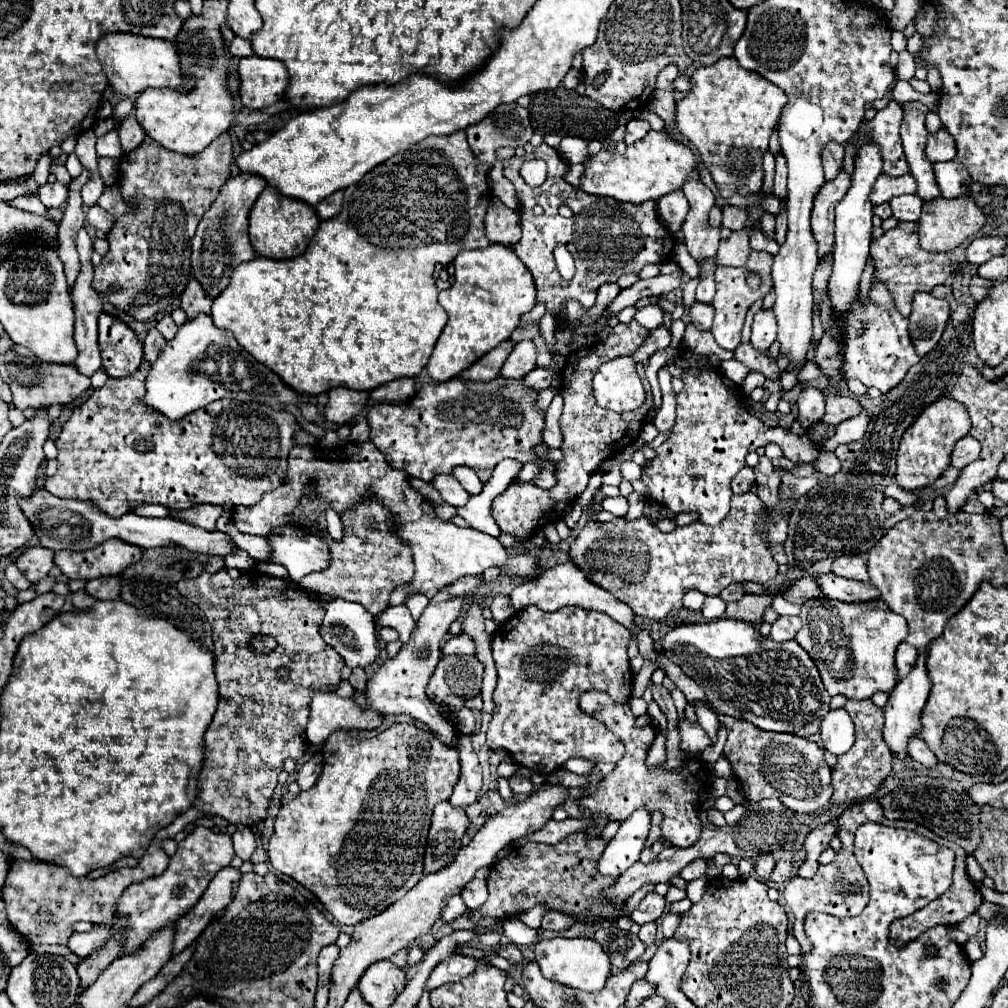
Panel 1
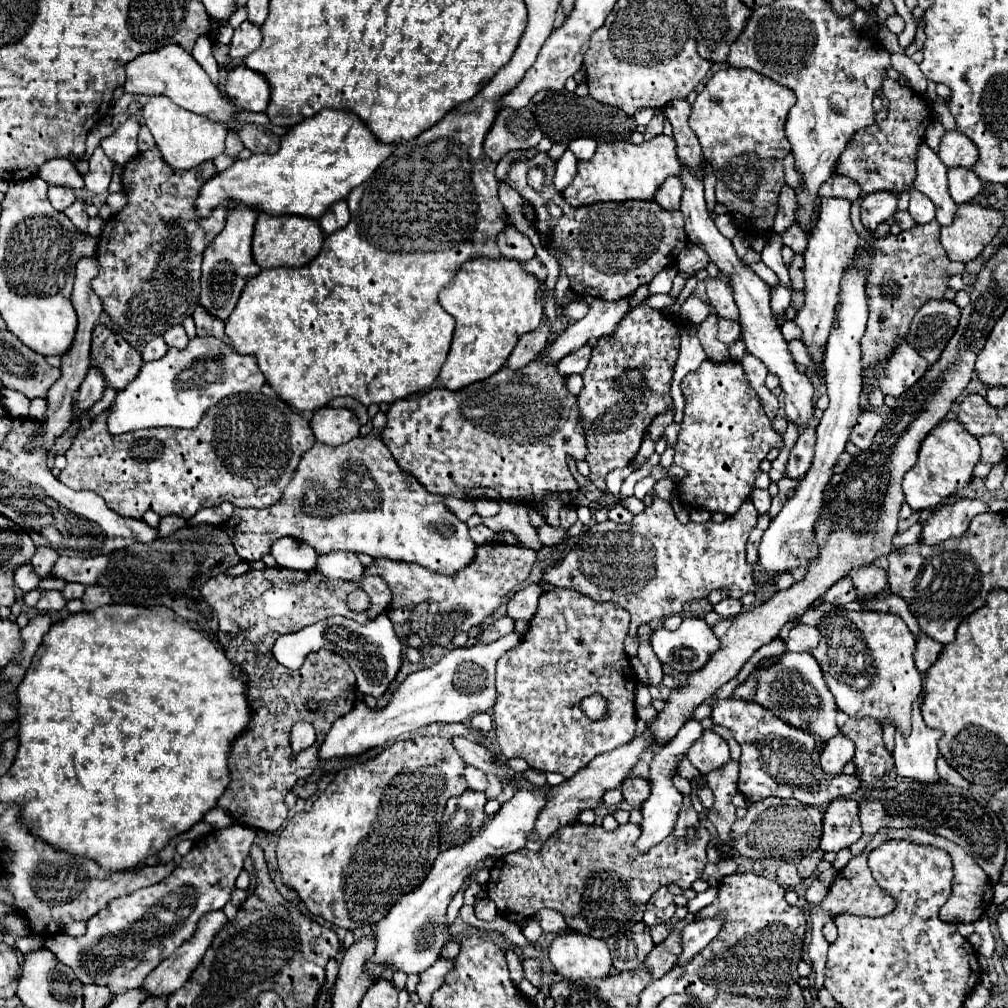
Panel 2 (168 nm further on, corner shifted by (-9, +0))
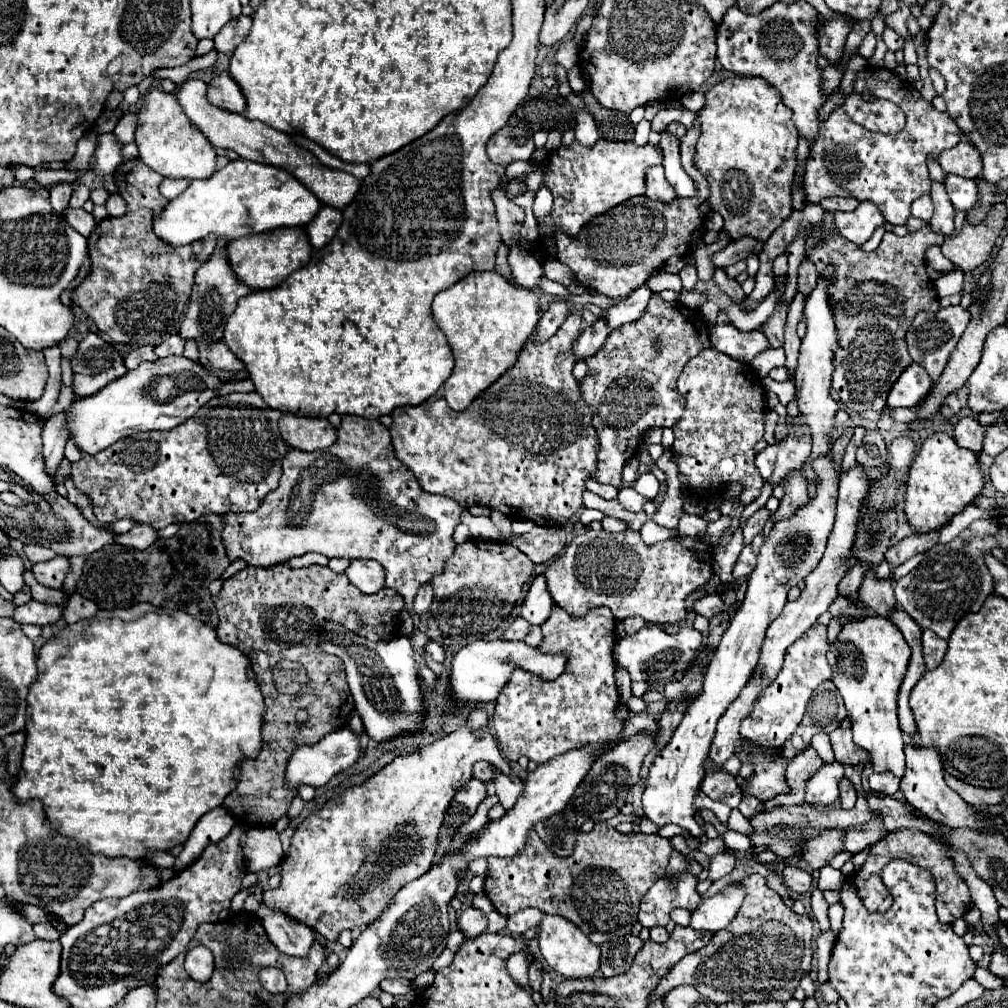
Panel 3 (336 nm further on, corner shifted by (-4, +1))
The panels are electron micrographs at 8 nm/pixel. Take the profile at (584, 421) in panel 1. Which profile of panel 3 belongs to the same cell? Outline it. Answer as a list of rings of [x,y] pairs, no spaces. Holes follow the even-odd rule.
[[[652,295],[646,313],[622,329],[614,329],[602,349],[588,359],[590,371],[580,381],[584,401],[592,407],[594,427],[598,431],[598,471],[596,481],[612,487],[622,485],[622,469],[644,441],[646,431],[658,427],[674,427],[684,413],[684,397],[676,389],[676,379],[690,357],[710,347],[708,327],[700,311],[682,307],[680,301],[664,301]]]

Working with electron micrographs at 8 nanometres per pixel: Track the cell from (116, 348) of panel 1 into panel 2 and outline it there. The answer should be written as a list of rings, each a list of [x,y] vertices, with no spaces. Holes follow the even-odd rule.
[[[103,324],[93,330],[91,362],[103,370],[107,384],[115,390],[127,388],[143,366],[141,354],[121,334]]]

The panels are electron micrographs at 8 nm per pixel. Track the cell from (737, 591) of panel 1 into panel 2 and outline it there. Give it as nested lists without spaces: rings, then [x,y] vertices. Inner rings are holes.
[[[725,598],[721,600],[717,606],[715,606],[715,612],[721,614],[723,618],[729,618],[729,616],[737,616],[741,612],[741,602],[739,600],[733,600],[733,598]]]

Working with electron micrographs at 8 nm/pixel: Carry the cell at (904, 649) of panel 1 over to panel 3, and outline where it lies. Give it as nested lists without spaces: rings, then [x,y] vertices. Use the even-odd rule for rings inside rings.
[[[922,629],[922,647],[924,647],[924,659],[926,659],[926,667],[934,669],[940,665],[940,661],[946,655],[948,643],[944,639],[940,639],[934,631],[930,629]]]

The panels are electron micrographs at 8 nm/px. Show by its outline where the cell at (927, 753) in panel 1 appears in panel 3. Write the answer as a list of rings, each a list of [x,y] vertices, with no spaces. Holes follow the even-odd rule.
[[[946,773],[946,783],[950,789],[954,789],[966,803],[974,805],[974,807],[986,807],[986,805],[996,805],[1002,801],[1002,797],[1006,795],[1006,789],[982,789],[982,787],[974,787],[968,783],[958,781],[956,777],[952,777],[950,773]]]

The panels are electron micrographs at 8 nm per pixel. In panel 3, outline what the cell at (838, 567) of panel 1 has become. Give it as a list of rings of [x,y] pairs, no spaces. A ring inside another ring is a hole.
[[[870,575],[864,577],[864,583],[858,591],[858,599],[866,605],[866,609],[872,615],[880,615],[880,617],[888,617],[888,619],[890,619],[892,609],[898,605],[890,581],[880,581]]]

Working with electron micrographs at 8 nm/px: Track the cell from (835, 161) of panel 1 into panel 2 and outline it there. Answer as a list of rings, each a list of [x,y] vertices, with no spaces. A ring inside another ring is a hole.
[[[833,172],[831,178],[827,182],[823,182],[823,186],[819,188],[821,196],[839,196],[839,198],[847,198],[847,200],[857,200],[861,196],[859,184],[851,182],[851,178],[843,178],[843,174]]]

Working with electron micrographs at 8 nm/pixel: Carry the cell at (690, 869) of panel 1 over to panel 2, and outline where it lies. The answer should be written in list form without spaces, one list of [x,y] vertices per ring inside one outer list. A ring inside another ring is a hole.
[[[573,822],[571,826],[559,828],[539,852],[523,848],[495,860],[487,882],[488,897],[495,902],[497,888],[497,910],[505,920],[523,924],[535,910],[551,908],[563,914],[571,930],[607,938],[641,922],[645,904],[659,886],[677,884],[687,890],[701,876],[707,864],[705,846],[709,832],[703,826],[695,830],[697,838],[689,844],[687,840],[675,842],[675,838],[669,836],[647,854],[639,854],[633,846],[641,834],[637,824],[619,824],[607,832],[597,824]]]

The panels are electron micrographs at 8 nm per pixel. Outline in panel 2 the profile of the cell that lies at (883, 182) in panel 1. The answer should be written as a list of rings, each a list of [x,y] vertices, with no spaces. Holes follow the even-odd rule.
[[[879,190],[875,194],[867,194],[861,204],[861,222],[875,230],[879,222],[885,222],[893,216],[899,202],[899,194],[887,194],[885,190]]]

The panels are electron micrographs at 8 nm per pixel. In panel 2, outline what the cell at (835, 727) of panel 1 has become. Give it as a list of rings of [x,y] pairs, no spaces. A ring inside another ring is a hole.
[[[837,734],[831,738],[831,742],[825,744],[821,752],[821,768],[827,774],[839,774],[843,766],[853,758],[855,744],[849,738],[843,738],[843,734]]]

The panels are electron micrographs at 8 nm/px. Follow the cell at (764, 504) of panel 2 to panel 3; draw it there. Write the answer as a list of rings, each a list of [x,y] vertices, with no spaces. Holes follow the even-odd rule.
[[[762,507],[760,511],[756,511],[756,513],[754,513],[746,523],[744,523],[744,527],[742,527],[744,545],[752,543],[752,539],[754,539],[758,533],[762,533],[762,527],[764,527],[764,523],[768,521],[768,517],[770,517],[770,511]]]

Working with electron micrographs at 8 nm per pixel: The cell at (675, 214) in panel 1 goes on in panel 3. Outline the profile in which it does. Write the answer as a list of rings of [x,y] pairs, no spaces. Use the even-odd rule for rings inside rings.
[[[650,167],[646,171],[646,197],[658,199],[658,201],[672,201],[676,197],[672,185],[664,177],[664,169],[660,167]]]

